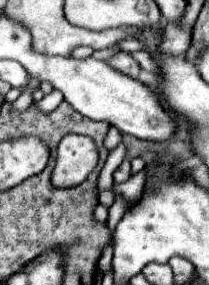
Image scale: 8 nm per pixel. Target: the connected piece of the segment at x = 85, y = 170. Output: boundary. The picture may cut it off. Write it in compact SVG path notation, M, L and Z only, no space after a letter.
M68 134L60 140L60 164L52 172L56 188L72 188L88 178L98 164L98 150L92 138Z

